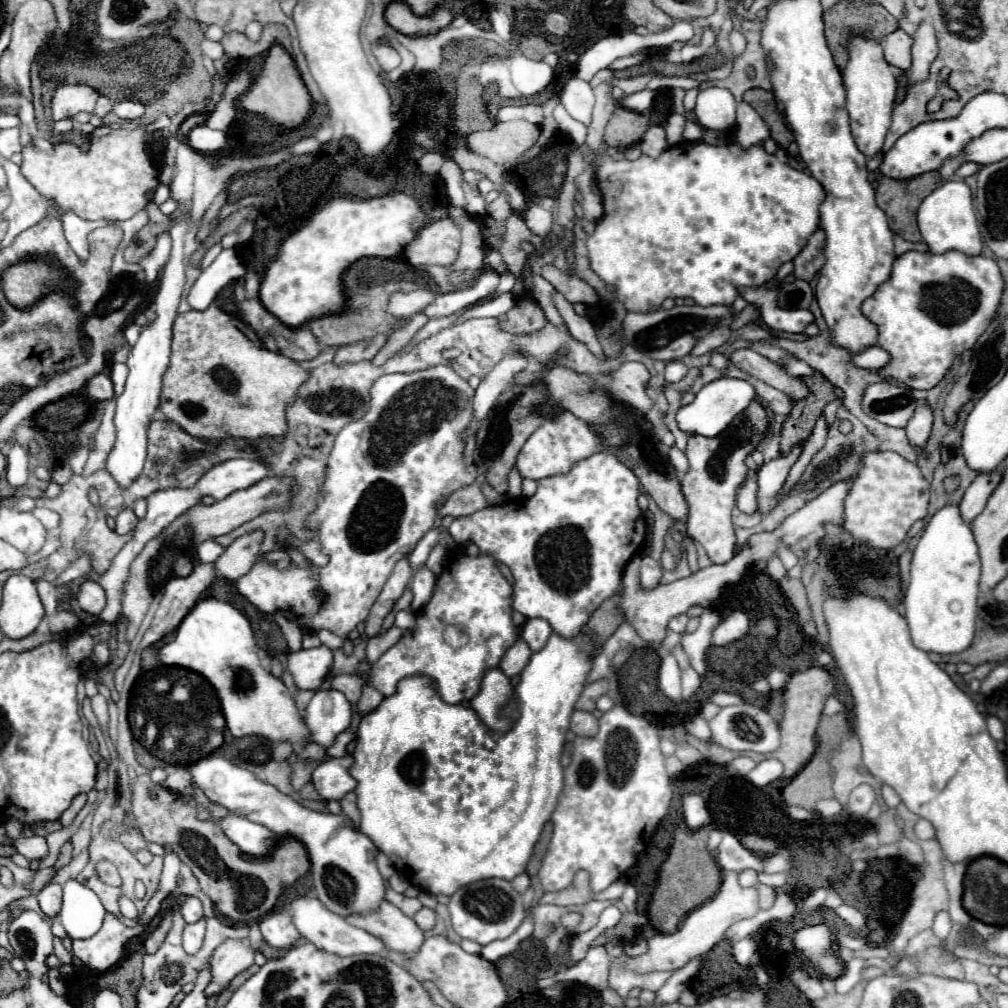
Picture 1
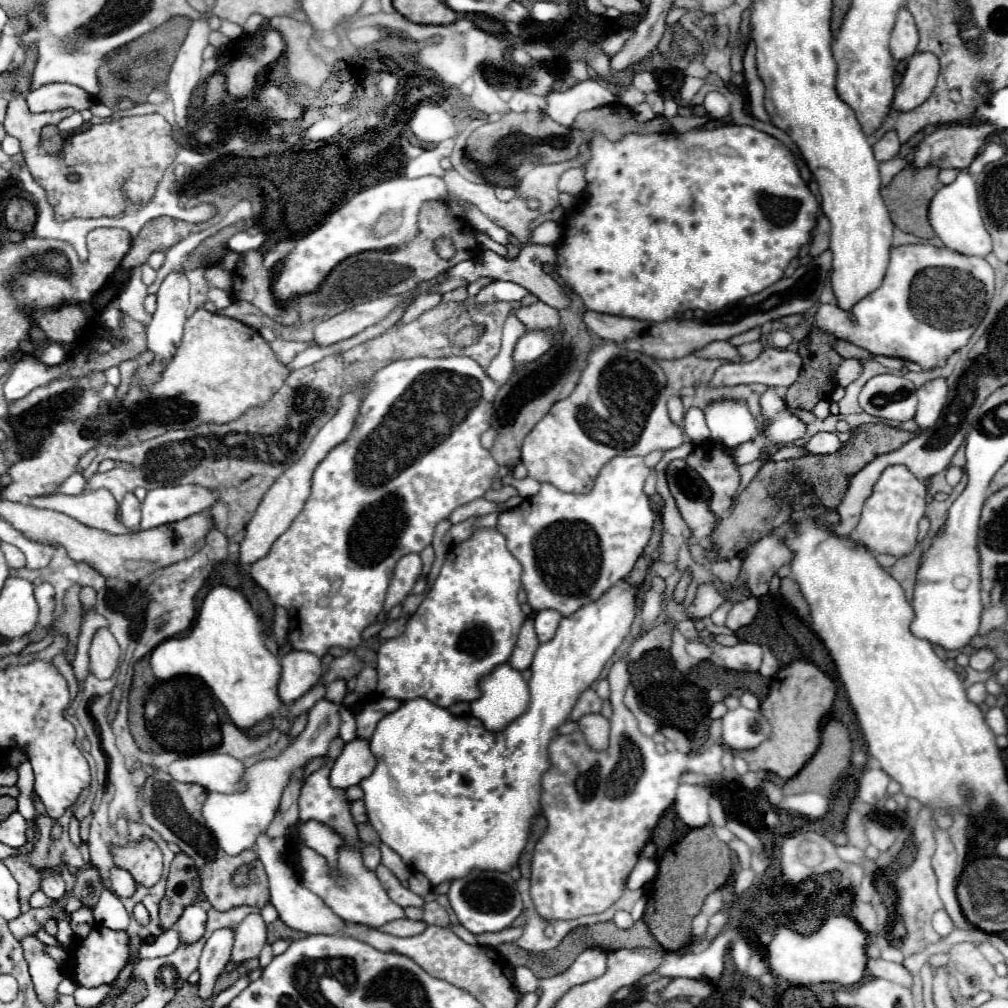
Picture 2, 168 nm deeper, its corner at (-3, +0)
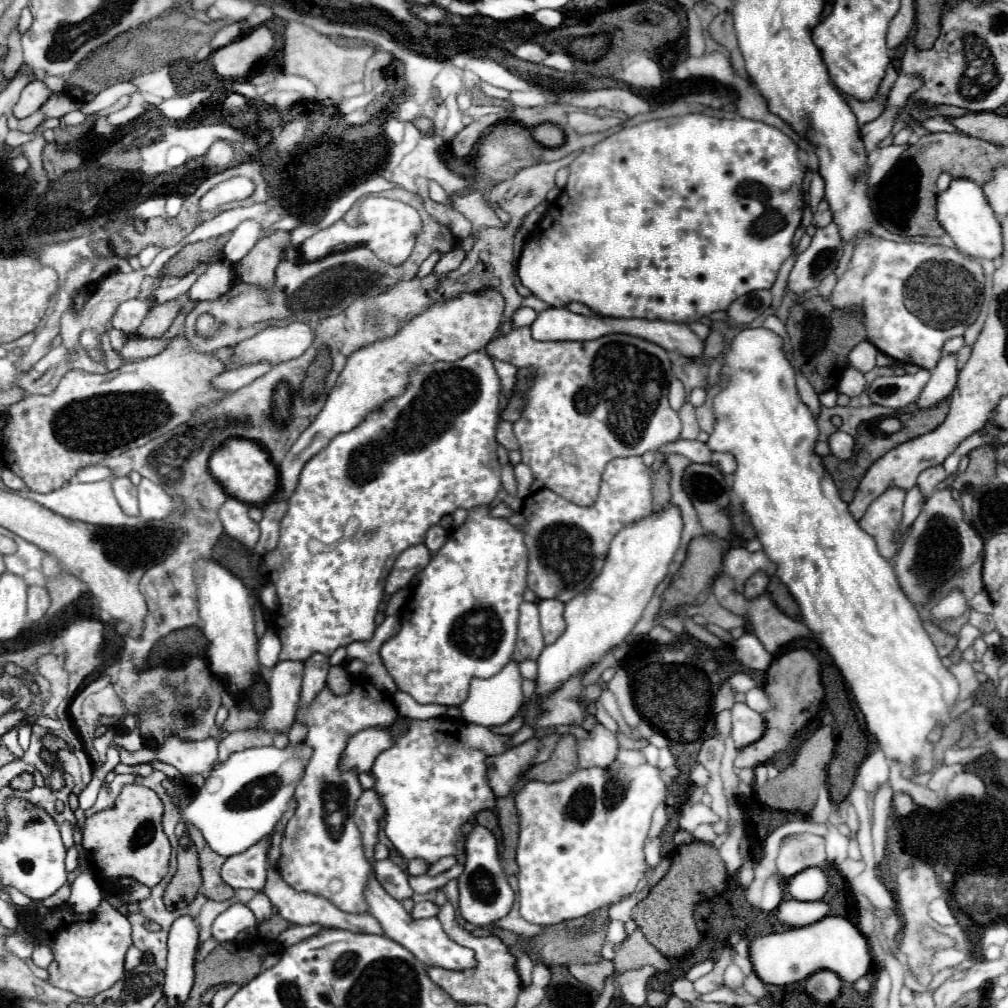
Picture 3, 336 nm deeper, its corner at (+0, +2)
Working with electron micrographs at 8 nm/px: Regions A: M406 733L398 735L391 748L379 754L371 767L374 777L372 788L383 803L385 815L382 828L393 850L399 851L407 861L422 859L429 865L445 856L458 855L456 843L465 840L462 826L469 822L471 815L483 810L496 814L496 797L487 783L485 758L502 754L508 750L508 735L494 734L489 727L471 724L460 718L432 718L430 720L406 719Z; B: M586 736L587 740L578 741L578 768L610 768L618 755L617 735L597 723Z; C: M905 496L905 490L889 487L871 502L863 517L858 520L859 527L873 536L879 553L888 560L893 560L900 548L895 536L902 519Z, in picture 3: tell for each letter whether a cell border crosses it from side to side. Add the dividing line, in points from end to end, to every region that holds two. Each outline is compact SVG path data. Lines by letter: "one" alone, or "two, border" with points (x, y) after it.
A: one
B: one
C: one

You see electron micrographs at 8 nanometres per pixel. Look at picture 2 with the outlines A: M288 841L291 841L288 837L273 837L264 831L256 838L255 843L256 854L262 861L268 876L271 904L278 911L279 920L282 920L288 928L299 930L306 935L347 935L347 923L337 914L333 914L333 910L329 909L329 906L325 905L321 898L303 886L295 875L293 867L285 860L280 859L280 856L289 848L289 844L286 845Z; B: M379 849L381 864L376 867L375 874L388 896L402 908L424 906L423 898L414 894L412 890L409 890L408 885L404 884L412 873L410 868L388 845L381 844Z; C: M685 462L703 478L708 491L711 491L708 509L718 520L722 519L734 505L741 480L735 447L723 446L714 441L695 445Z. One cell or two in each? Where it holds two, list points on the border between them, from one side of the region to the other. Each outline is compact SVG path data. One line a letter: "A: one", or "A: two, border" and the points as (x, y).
A: one
B: two, border (381, 864), (383, 863), (399, 880), (404, 882)
C: one

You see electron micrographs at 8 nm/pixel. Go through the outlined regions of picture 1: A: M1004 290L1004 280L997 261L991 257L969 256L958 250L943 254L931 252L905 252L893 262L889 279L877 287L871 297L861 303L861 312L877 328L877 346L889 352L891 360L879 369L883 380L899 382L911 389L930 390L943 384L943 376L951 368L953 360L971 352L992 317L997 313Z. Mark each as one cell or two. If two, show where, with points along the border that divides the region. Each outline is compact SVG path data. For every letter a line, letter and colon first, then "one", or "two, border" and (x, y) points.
A: one

